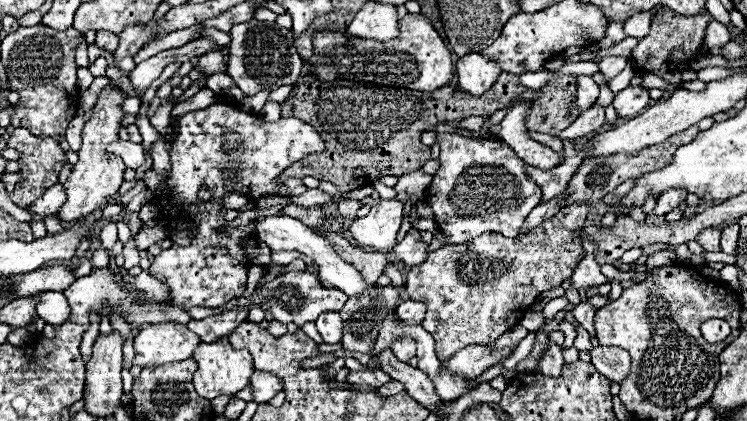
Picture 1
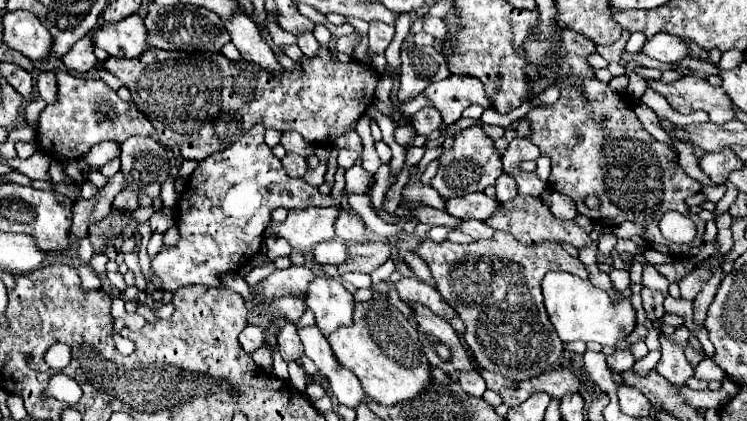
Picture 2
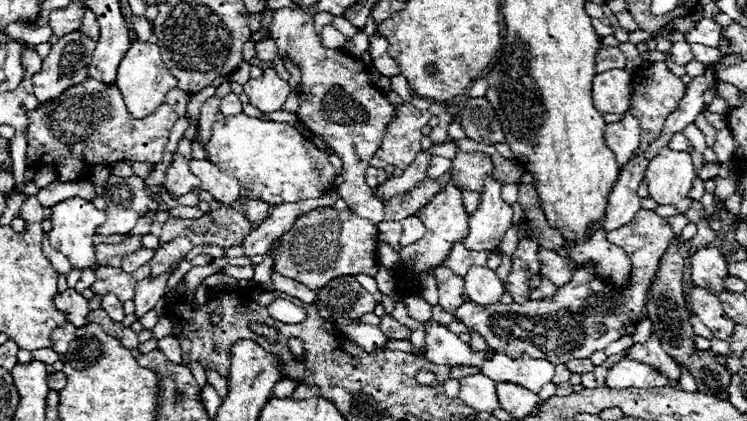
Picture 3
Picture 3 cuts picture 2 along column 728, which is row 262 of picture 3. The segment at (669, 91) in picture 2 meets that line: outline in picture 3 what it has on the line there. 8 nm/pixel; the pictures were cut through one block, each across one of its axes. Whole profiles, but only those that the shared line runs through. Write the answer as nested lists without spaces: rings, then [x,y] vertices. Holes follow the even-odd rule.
[[[134,234],[118,244],[98,244],[96,246],[96,268],[104,264],[120,266],[120,260],[128,254],[132,254],[136,248],[142,246],[142,236]]]

